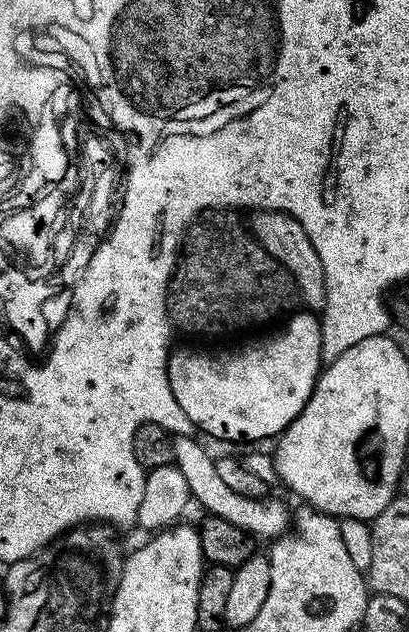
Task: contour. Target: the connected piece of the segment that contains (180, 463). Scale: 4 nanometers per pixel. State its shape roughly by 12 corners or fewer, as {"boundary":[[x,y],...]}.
{"boundary":[[191,434],[173,439],[173,463],[192,501],[252,538],[290,529],[290,510],[272,498],[233,494]]}

